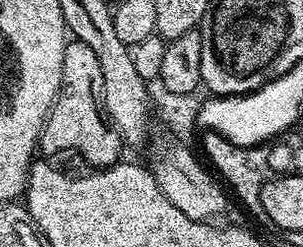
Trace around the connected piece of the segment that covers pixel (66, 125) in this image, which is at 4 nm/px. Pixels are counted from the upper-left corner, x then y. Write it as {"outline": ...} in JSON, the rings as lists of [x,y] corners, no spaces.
{"outline":[[[77,40],[67,41],[64,52],[64,68],[62,69],[62,83],[58,89],[58,99],[46,117],[46,127],[42,129],[40,139],[41,149],[54,154],[57,150],[75,150],[86,162],[91,162],[91,167],[105,168],[113,166],[123,157],[124,143],[122,135],[108,121],[108,115],[102,105],[102,93],[104,92],[104,80],[100,76],[100,63],[96,61],[96,52],[88,48],[88,44]]]}

